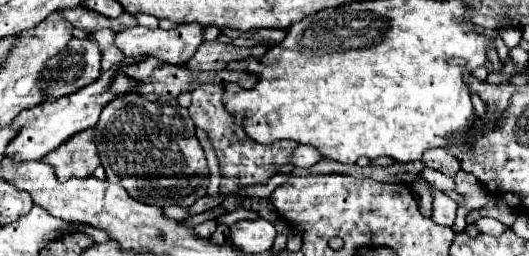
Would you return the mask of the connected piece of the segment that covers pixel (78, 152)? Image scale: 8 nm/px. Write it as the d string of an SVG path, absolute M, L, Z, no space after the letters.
M94 128L82 130L74 138L66 140L66 144L60 144L54 152L46 154L42 162L54 168L58 180L68 180L70 176L94 176L94 170L100 166L100 158L96 156L96 148L92 146L92 142L94 142Z

